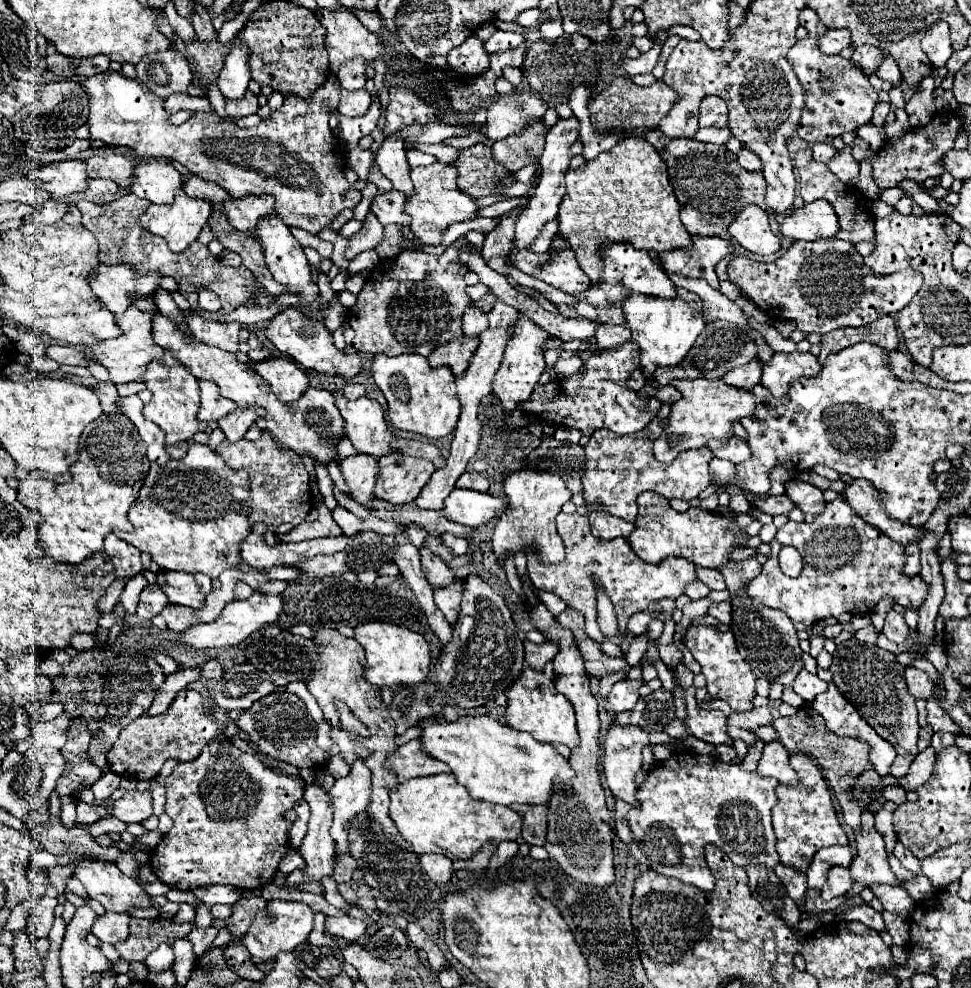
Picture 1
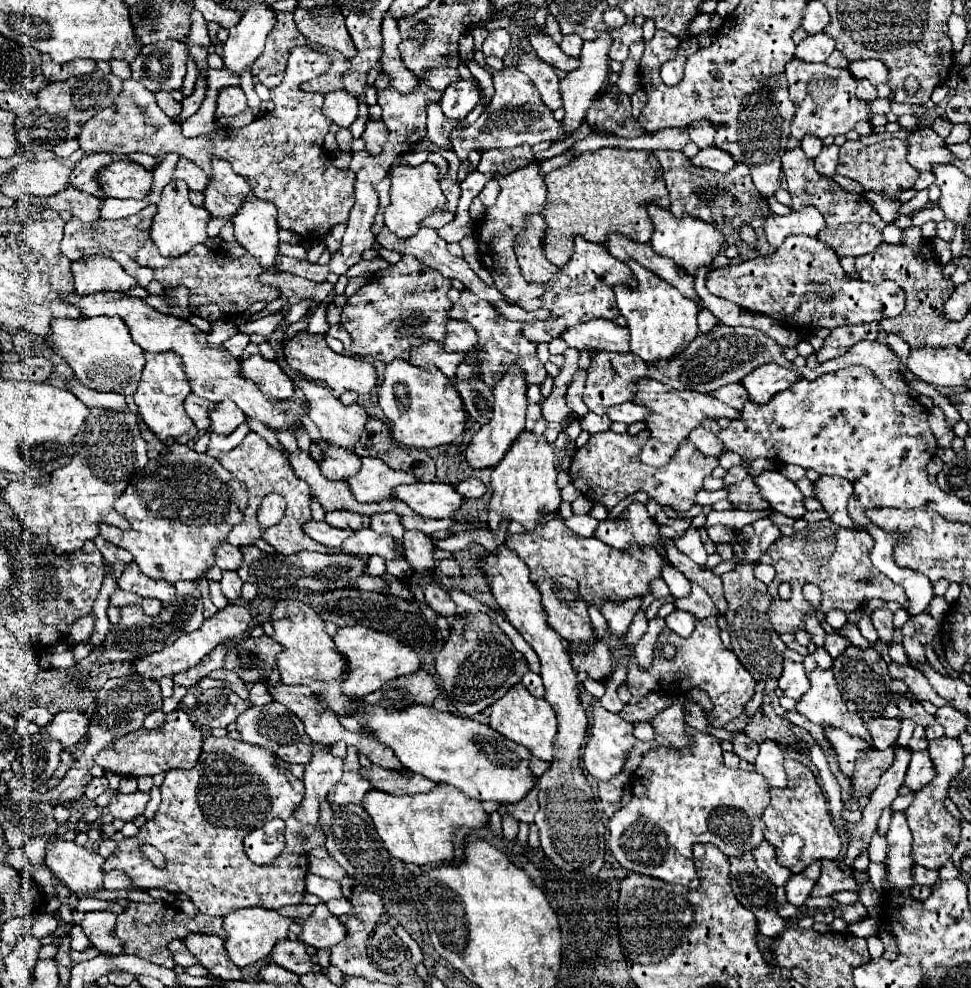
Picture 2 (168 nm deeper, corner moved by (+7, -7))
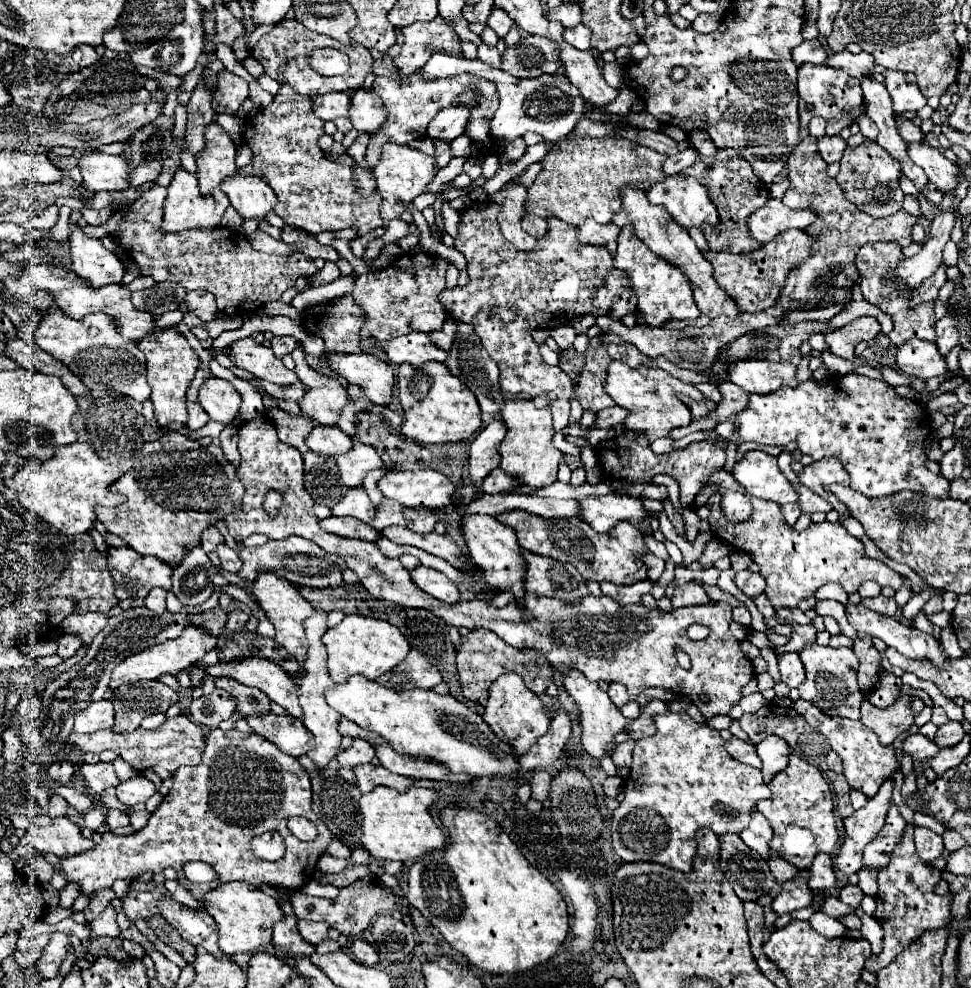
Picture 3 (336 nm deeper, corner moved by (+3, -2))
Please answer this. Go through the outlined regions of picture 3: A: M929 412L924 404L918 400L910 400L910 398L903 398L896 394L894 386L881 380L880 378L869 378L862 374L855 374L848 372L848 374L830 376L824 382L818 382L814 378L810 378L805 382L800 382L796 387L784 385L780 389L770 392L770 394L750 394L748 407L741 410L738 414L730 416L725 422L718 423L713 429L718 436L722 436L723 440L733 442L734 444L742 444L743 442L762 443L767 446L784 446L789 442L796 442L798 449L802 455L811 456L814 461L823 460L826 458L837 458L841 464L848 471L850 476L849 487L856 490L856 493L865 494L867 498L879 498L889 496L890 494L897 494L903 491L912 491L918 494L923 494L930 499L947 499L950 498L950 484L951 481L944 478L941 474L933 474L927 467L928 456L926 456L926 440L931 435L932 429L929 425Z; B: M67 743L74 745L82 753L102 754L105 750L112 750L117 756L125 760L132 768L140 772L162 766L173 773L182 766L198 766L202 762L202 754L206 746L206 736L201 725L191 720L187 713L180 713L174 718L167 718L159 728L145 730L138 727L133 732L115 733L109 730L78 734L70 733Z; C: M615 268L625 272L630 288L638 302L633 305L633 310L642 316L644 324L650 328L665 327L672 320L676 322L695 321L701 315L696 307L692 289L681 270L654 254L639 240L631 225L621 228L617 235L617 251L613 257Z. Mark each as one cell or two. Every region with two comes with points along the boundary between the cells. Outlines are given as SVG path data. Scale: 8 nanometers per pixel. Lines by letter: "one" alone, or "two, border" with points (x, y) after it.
A: one
B: one
C: one

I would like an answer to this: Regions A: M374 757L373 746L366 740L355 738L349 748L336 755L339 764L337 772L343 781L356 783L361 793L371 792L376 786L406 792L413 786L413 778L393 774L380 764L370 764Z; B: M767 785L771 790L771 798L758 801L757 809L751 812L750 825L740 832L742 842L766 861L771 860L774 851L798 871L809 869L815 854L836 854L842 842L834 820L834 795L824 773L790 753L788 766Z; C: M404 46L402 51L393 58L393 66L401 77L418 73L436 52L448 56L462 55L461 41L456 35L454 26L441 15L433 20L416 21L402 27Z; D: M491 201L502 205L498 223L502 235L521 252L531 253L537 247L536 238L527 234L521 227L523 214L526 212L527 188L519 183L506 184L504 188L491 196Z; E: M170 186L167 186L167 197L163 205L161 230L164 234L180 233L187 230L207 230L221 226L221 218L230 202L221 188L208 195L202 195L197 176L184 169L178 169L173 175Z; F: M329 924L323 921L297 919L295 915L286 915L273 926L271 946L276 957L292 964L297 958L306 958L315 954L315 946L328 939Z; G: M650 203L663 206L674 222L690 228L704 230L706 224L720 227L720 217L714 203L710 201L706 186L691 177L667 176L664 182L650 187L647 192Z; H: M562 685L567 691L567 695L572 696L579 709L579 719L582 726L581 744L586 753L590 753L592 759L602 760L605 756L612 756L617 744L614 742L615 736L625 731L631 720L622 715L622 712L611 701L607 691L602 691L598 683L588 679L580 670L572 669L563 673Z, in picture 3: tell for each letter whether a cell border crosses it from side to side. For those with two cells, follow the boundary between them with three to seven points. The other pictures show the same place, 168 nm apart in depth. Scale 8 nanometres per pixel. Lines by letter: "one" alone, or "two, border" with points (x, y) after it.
A: two, border (369, 763), (359, 763), (353, 768), (354, 780), (356, 782)
B: two, border (757, 808), (768, 822), (772, 831), (768, 844), (771, 851)
C: one
D: one
E: one
F: two, border (297, 919), (297, 931), (314, 946)
G: one
H: one

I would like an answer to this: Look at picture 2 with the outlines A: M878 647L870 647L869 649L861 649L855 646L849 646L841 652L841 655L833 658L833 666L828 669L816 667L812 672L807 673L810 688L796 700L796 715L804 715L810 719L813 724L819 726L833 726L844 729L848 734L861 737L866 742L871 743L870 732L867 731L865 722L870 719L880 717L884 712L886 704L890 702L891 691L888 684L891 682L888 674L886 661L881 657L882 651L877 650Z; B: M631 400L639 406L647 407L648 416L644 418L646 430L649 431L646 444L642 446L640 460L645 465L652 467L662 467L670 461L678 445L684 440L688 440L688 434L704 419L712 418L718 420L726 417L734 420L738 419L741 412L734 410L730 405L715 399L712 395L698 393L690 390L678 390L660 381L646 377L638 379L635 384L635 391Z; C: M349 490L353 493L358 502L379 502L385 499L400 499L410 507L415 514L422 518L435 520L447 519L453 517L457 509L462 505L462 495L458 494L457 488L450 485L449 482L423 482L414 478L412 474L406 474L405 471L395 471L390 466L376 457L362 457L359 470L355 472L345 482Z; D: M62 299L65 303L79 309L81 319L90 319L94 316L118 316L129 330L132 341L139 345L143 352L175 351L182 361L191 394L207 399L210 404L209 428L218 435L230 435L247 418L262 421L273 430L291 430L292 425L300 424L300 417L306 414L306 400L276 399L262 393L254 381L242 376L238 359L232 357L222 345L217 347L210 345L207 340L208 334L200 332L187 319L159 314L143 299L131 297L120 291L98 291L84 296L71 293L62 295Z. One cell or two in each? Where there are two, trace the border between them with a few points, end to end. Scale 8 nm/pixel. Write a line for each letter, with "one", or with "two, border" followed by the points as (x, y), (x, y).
A: two, border (831, 667), (835, 682), (846, 705), (864, 722)
B: one
C: two, border (418, 480), (408, 484), (399, 484), (391, 492), (393, 497)
D: two, border (210, 405), (227, 397), (247, 417)

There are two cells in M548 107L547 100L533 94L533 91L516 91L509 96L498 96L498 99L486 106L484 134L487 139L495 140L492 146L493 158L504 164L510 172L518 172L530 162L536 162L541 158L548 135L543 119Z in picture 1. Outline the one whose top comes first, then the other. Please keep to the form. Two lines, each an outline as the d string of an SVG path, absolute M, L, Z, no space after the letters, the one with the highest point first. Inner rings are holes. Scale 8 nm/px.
M516 91L509 96L498 96L486 106L484 134L487 139L495 141L517 134L531 121L543 118L548 107L547 100L533 94L533 91Z
M537 118L521 132L495 141L492 146L493 158L504 164L510 172L518 172L530 162L541 158L547 135L545 120Z

